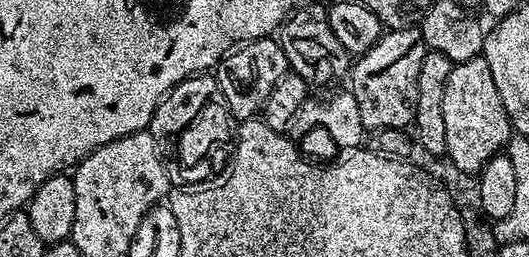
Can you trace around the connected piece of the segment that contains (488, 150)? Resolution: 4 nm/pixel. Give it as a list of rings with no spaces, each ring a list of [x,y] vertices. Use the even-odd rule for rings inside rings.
[[[480,54],[469,62],[454,65],[445,86],[446,159],[451,159],[459,172],[478,174],[506,149],[512,135],[511,120],[505,114],[501,94],[497,94],[487,59]]]

